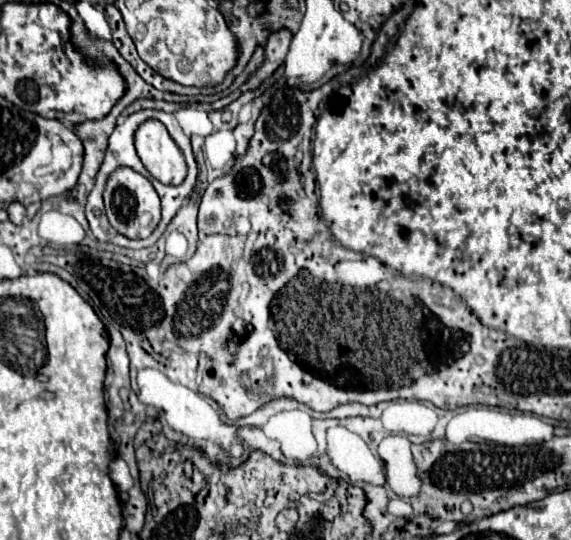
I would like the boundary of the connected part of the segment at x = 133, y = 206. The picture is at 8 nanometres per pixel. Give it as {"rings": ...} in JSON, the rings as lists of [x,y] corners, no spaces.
{"rings":[[[118,167],[114,173],[110,173],[104,189],[104,205],[106,205],[106,215],[110,219],[110,225],[130,237],[130,239],[140,239],[148,237],[156,225],[160,223],[160,197],[154,191],[152,183],[140,175],[138,171],[130,167]]]}

